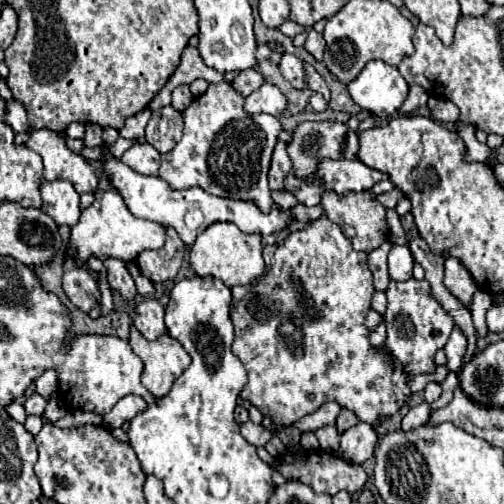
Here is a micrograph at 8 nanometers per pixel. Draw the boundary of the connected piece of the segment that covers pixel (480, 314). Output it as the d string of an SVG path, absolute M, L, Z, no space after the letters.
M478 290L474 294L472 304L470 304L470 312L472 312L474 328L476 328L476 332L478 332L480 338L484 338L488 334L488 328L486 328L486 312L488 312L490 306L492 306L492 296L488 292Z

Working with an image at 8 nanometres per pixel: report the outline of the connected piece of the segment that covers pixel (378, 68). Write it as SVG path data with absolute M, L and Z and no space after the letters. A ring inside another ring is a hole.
M372 60L364 66L360 76L348 84L352 100L380 118L388 118L400 110L408 96L408 84L398 68Z

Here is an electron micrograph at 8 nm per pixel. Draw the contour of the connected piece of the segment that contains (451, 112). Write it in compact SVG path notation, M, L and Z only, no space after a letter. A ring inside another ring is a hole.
M430 96L428 108L432 112L432 118L436 118L440 122L456 122L458 114L460 114L460 110L448 98L440 98L440 96Z

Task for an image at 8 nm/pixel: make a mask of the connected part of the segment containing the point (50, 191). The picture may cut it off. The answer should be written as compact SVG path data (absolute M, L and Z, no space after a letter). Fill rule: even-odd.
M44 182L40 192L42 210L50 214L58 226L74 226L80 220L80 198L70 182Z

